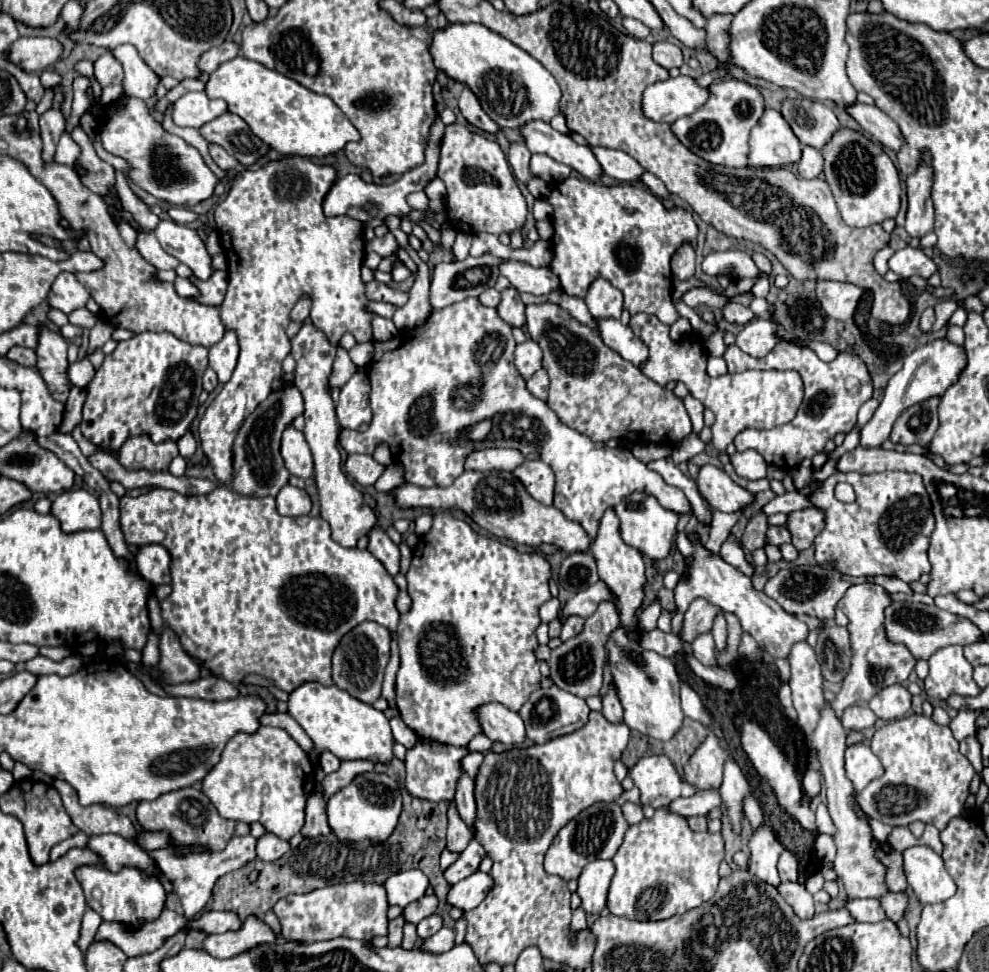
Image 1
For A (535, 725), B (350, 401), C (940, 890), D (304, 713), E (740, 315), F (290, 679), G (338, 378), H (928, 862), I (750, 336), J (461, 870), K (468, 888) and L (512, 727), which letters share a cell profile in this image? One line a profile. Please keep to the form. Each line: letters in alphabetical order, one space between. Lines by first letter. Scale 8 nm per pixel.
A
B
C H
D
E
F
G
I
J
K
L

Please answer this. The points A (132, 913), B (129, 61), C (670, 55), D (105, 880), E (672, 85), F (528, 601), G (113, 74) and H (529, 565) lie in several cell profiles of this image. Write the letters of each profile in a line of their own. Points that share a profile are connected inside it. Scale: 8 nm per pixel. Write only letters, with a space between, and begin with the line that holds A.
A D
B
C
E
F H
G

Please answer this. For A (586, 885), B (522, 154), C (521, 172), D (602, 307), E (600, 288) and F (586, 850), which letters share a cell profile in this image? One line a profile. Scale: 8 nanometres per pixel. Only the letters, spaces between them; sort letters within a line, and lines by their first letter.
A
B C
D E
F

